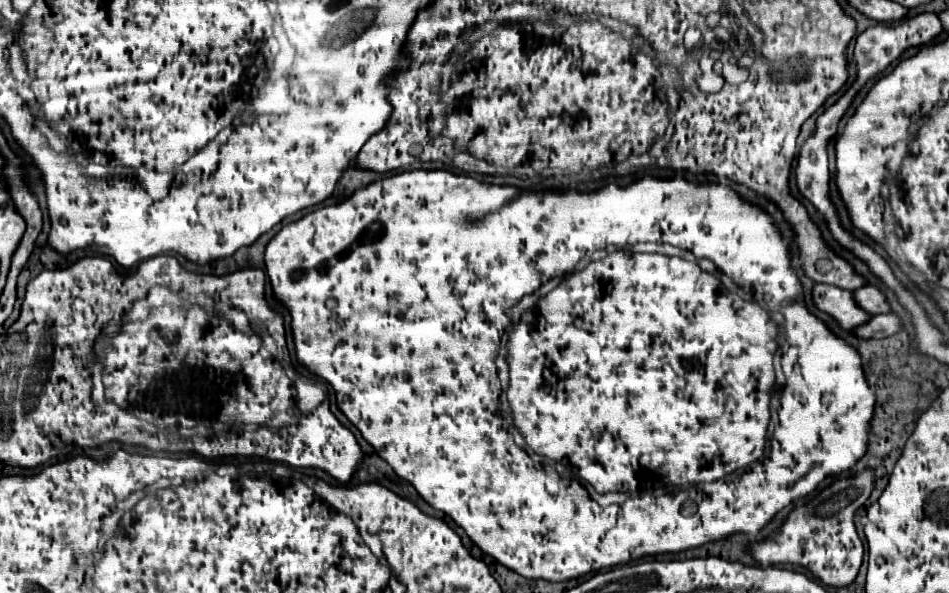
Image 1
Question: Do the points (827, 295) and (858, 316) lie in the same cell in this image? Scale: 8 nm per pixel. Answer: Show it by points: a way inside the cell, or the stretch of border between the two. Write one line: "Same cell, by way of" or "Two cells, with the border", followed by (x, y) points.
Same cell, by way of (841, 305)

